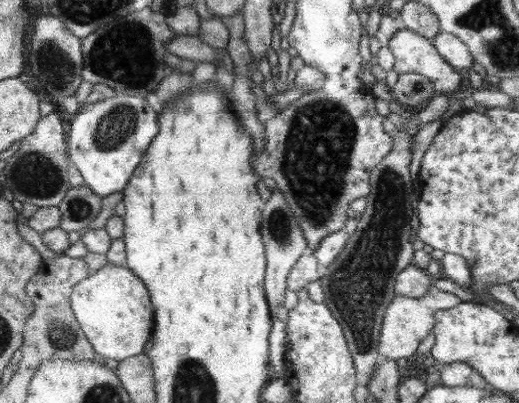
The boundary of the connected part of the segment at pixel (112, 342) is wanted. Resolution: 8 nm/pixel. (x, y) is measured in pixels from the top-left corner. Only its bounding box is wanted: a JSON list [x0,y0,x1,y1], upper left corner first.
[70,263,154,362]

